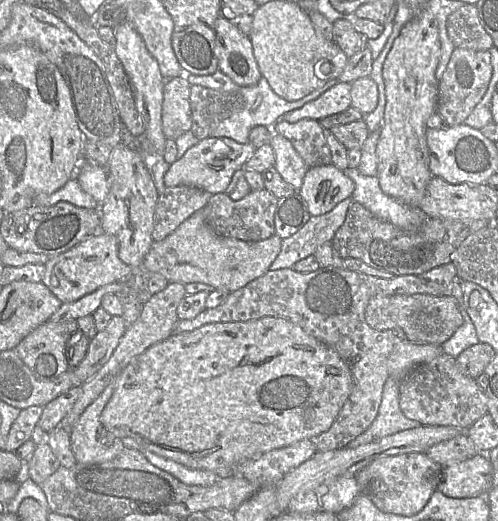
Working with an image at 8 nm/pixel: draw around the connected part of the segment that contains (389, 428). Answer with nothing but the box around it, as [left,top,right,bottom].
[345,375,422,448]

